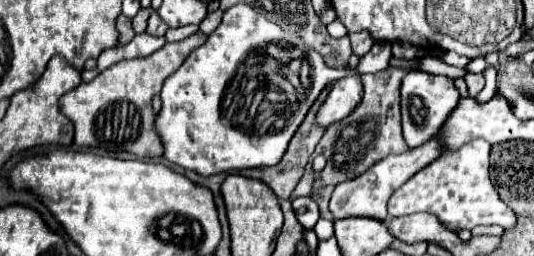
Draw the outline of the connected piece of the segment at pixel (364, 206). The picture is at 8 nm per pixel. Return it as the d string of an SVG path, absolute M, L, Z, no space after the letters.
M430 140L418 148L408 150L406 154L390 154L388 158L382 158L382 162L376 162L370 170L366 170L358 178L336 186L332 200L330 200L330 212L334 214L334 218L374 218L374 220L386 222L388 220L386 202L388 202L390 194L396 188L400 188L408 178L412 178L418 170L422 170L424 166L434 162L442 152L444 152L442 142Z

